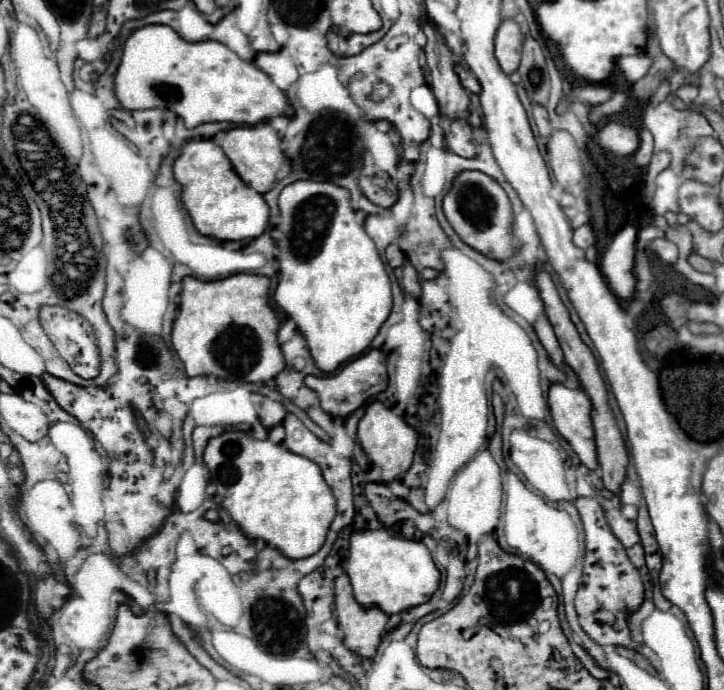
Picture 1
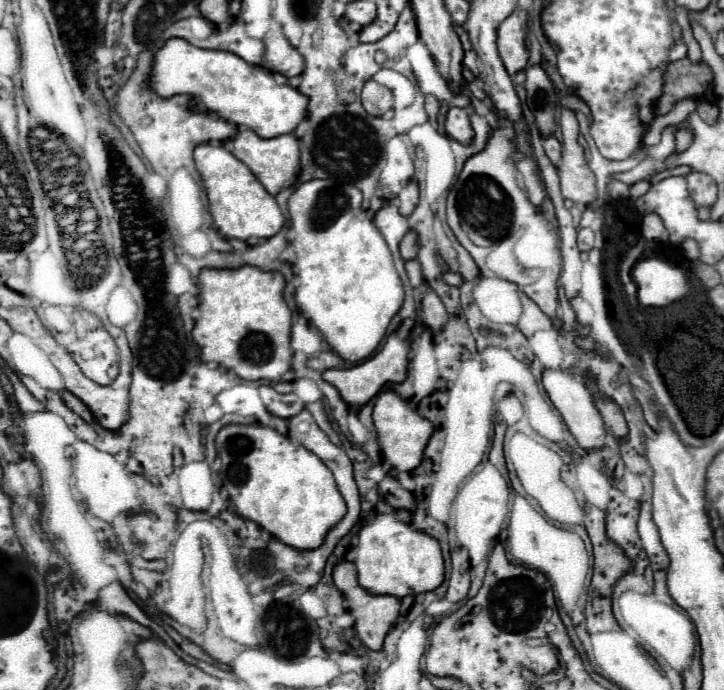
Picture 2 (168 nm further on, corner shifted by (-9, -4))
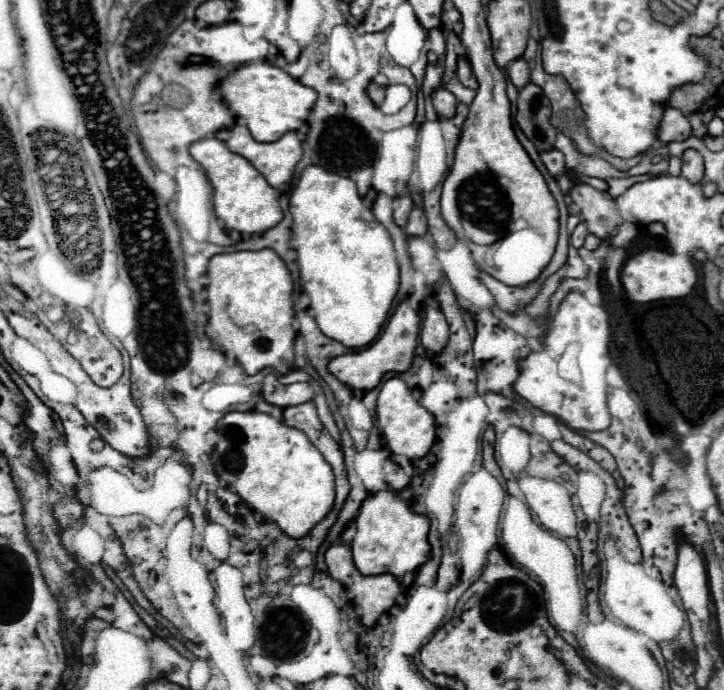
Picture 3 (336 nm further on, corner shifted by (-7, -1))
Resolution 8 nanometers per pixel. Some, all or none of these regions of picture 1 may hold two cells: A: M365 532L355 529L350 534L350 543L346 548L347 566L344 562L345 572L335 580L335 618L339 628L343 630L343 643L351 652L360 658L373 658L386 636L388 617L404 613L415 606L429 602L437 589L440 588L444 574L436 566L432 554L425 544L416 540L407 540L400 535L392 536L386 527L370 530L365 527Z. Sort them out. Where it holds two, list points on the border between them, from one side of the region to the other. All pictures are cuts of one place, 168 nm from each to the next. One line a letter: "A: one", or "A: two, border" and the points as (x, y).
A: two, border (345, 572), (351, 586), (352, 596), (365, 608), (378, 607), (388, 616)

